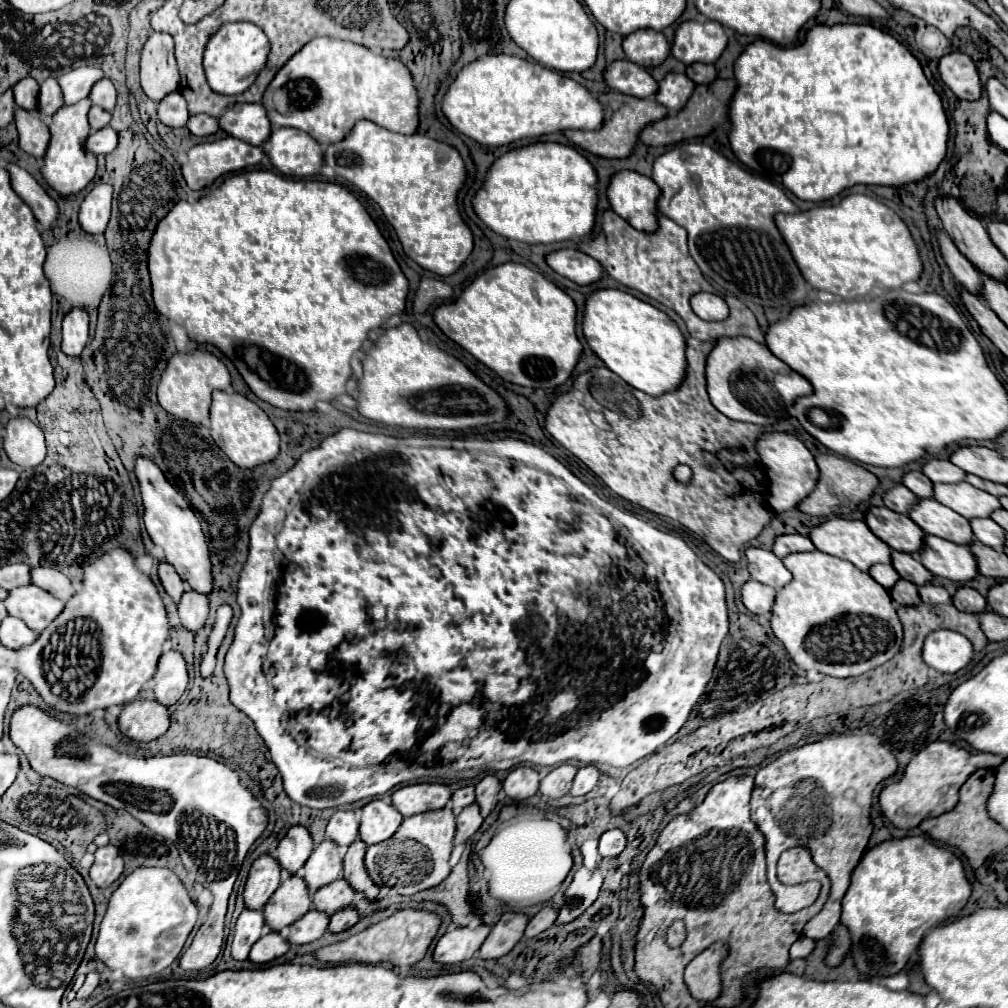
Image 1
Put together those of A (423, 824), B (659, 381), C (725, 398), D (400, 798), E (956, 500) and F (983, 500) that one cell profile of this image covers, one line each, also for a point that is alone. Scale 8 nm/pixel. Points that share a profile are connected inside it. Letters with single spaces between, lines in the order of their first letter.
A
B
C
D
E F

